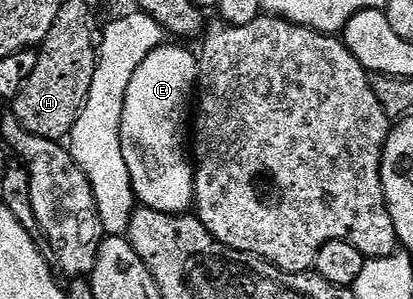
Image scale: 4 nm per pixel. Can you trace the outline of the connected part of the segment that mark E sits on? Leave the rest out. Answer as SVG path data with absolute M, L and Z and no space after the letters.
M175 42L150 52L137 66L137 74L125 90L119 137L136 201L158 212L183 214L195 202L195 169L189 159L189 132L183 127L189 124L187 95L192 95L199 83L199 61L196 53L187 49L190 47L171 43Z

